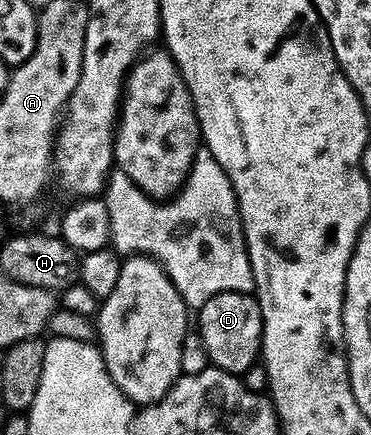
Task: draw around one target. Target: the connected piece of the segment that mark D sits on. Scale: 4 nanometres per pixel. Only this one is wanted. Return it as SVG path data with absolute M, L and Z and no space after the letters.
M248 293L212 295L202 309L197 310L196 331L208 347L211 366L235 375L245 375L259 360L262 351L262 312L257 297Z

